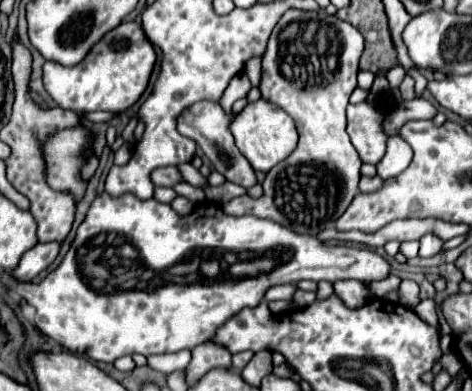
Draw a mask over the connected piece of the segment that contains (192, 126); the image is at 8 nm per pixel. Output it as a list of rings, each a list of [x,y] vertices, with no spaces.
[[[199,101],[199,103],[193,103],[191,107],[187,107],[179,115],[179,119],[177,119],[177,131],[181,135],[193,139],[203,149],[203,153],[211,161],[213,169],[219,171],[227,181],[233,181],[233,183],[249,189],[249,187],[253,187],[257,183],[255,171],[251,169],[249,161],[241,155],[241,151],[237,149],[237,145],[233,141],[233,135],[229,131],[231,119],[233,119],[233,115],[225,113],[219,103],[215,103],[215,101]]]

